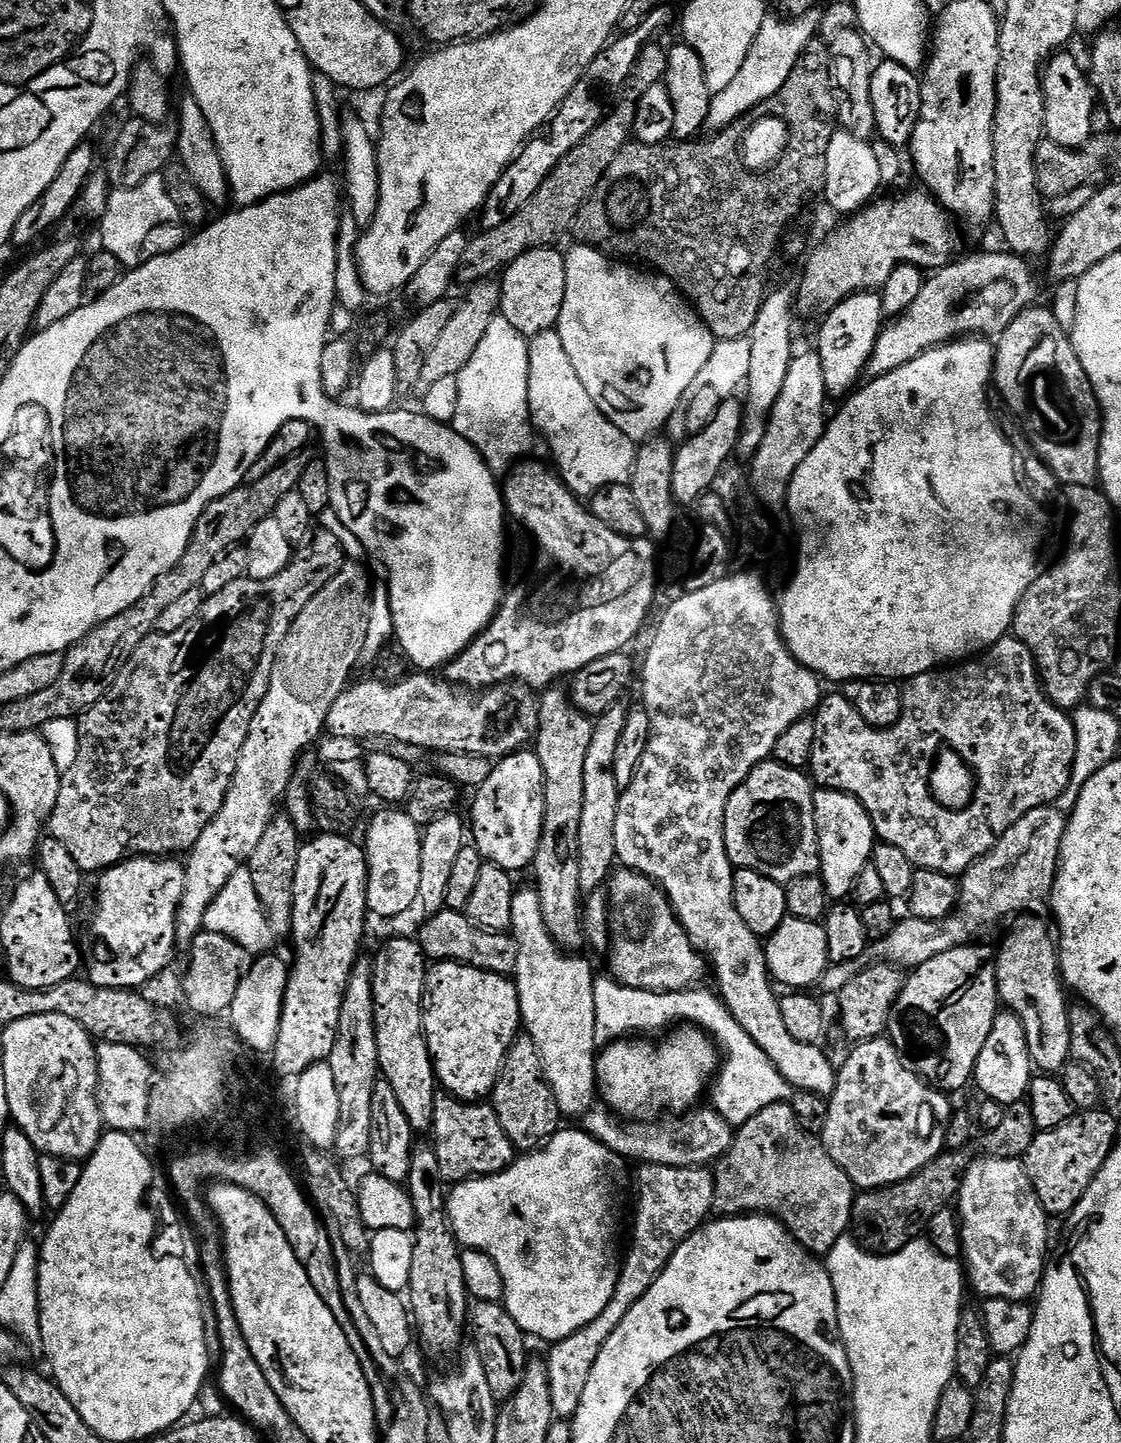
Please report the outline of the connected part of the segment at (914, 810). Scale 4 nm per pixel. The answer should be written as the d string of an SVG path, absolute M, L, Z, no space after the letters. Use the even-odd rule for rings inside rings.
M1012 634L1004 636L994 647L975 658L956 662L951 666L941 666L926 674L918 674L903 685L902 691L902 714L900 721L893 728L872 728L842 694L825 695L814 713L816 725L810 776L821 789L845 792L846 795L853 796L867 810L877 837L883 843L898 846L898 850L902 850L902 854L906 854L906 858L910 858L910 862L917 868L959 877L975 860L981 860L1011 830L1018 818L1030 814L1030 810L1035 808L1055 805L1056 799L1062 795L1070 782L1076 753L1076 727L1072 725L1071 715L1065 709L1056 708L1048 700L1030 650ZM940 800L952 800L952 808Z

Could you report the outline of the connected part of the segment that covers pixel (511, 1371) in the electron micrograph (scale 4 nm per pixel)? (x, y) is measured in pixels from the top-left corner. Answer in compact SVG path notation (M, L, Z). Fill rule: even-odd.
M479 1302L470 1312L470 1336L476 1339L475 1355L480 1357L482 1366L486 1370L486 1382L490 1382L490 1390L498 1402L507 1402L511 1400L512 1395L522 1386L522 1380L528 1369L530 1353L524 1345L526 1333L520 1329L518 1322L509 1314L507 1307L503 1303Z

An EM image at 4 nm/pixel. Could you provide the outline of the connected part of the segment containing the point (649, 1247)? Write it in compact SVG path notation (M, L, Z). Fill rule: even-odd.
M641 1163L636 1169L636 1217L632 1220L632 1245L628 1248L628 1256L626 1252L623 1257L614 1298L610 1306L606 1306L606 1310L594 1318L594 1322L570 1334L570 1338L555 1341L551 1345L552 1353L546 1356L552 1411L560 1418L576 1415L582 1402L582 1390L586 1390L586 1382L590 1382L590 1370L594 1370L594 1362L598 1362L598 1354L602 1354L606 1338L618 1330L622 1318L630 1314L634 1302L638 1302L642 1294L654 1286L670 1258L674 1258L678 1246L704 1227L713 1215L716 1177L707 1167L674 1169Z

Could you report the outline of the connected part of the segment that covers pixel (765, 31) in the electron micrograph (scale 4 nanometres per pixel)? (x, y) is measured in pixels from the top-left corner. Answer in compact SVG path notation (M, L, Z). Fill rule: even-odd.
M812 9L806 14L783 19L772 14L764 18L750 53L746 56L742 69L738 70L737 77L726 86L725 90L713 95L706 122L706 126L710 130L712 128L711 131L723 131L762 102L775 99L782 86L786 84L786 80L790 78L790 73L806 46L819 35L823 25L823 11Z

